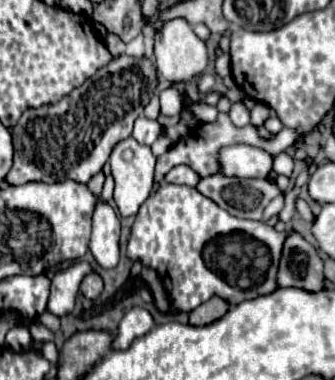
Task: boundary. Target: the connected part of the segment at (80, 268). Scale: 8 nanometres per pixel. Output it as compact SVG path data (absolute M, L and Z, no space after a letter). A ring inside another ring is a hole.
M78 261L72 267L68 267L66 271L58 271L52 277L50 299L48 299L46 311L56 315L56 317L70 315L74 309L74 299L76 299L78 289L80 289L80 281L88 273L92 273L92 267L86 261Z

